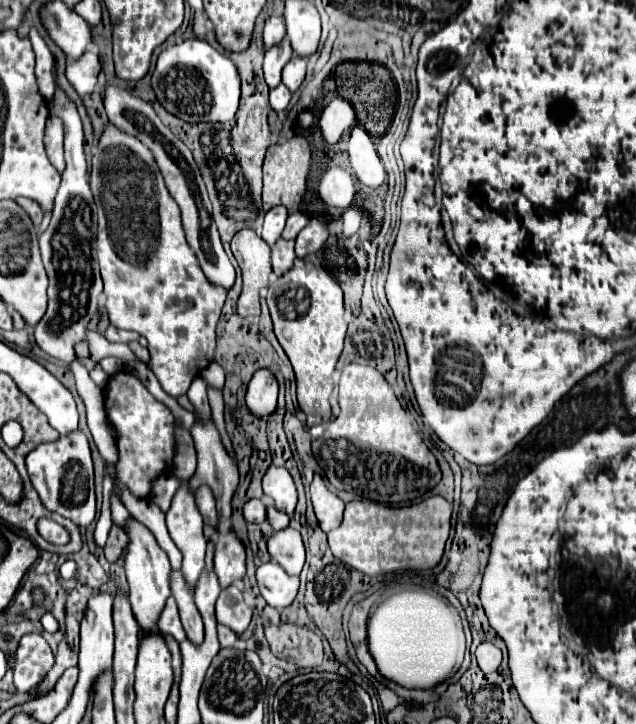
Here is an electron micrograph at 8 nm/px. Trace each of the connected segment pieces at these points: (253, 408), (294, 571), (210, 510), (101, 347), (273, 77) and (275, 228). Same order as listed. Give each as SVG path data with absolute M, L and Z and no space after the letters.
M258 370L246 392L246 404L254 416L270 416L276 410L278 382L270 370Z
M288 526L274 532L268 540L268 552L290 576L300 576L304 566L304 544L298 530Z
M202 486L196 492L196 506L204 518L206 526L212 526L218 532L218 514L216 514L216 506L214 506L214 496L212 490L208 486Z
M92 332L88 336L90 336L90 348L92 348L94 362L100 362L100 358L104 356L114 356L114 358L120 358L122 362L142 362L140 358L136 358L136 354L130 350L128 344L108 342L104 336L92 334Z
M286 38L278 46L266 50L266 56L264 56L264 78L266 78L266 84L270 88L276 88L280 84L282 68L288 64L290 58L292 58L292 48L290 48Z
M276 206L276 208L270 208L266 212L266 218L264 218L264 228L262 228L262 238L272 246L282 230L284 230L284 224L286 224L286 208L284 206Z

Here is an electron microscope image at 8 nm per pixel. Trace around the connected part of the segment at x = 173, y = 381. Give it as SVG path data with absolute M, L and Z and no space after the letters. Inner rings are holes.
M110 122L104 126L92 156L90 190L98 206L96 252L100 262L100 274L104 280L104 306L108 318L116 328L134 330L148 340L152 372L160 380L162 388L170 396L178 398L186 394L192 380L214 360L216 324L220 320L228 290L218 288L218 284L208 284L208 278L204 278L196 254L186 242L184 228L180 222L180 208L172 200L164 178L156 168L152 152L144 144L140 144L136 136L120 132L120 128Z

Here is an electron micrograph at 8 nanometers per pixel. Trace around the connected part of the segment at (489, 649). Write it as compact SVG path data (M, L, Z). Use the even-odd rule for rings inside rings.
M482 642L478 648L476 648L476 660L478 660L478 666L484 674L490 674L494 670L498 670L500 662L502 662L502 652L500 648L496 648L494 644L490 642Z

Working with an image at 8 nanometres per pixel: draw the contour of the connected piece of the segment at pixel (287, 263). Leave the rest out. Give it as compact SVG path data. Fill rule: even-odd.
M280 238L274 246L272 246L272 268L276 276L282 276L284 272L288 272L292 268L296 260L294 254L294 240L284 240Z

